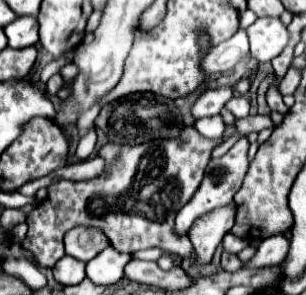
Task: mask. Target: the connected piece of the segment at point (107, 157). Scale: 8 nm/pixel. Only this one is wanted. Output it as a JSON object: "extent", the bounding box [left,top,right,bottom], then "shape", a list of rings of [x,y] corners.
{"extent":[22,115,274,267],"shape":[[[254,115],[254,117],[236,119],[234,125],[226,125],[224,135],[218,137],[218,139],[206,139],[194,127],[184,127],[180,131],[180,137],[184,137],[184,139],[180,139],[180,137],[176,137],[176,139],[156,139],[156,141],[148,141],[148,143],[140,143],[140,145],[106,143],[98,151],[98,157],[102,157],[106,161],[102,175],[98,175],[98,179],[88,179],[88,181],[58,181],[58,183],[52,183],[48,187],[48,197],[42,203],[38,203],[34,207],[34,211],[26,217],[28,233],[22,241],[22,245],[26,247],[26,251],[30,251],[38,259],[40,267],[54,267],[56,261],[64,257],[64,243],[62,243],[64,233],[70,231],[76,225],[92,225],[92,227],[102,229],[104,235],[110,239],[112,247],[118,249],[120,253],[132,255],[140,249],[162,247],[164,251],[172,251],[172,253],[178,253],[180,257],[188,259],[194,249],[192,249],[190,239],[182,239],[182,235],[174,235],[174,217],[196,193],[196,189],[198,189],[198,185],[204,177],[204,169],[210,161],[210,153],[220,143],[224,143],[228,137],[232,137],[234,133],[248,135],[250,131],[262,131],[266,127],[270,127],[270,129],[274,127],[270,115]]]}

